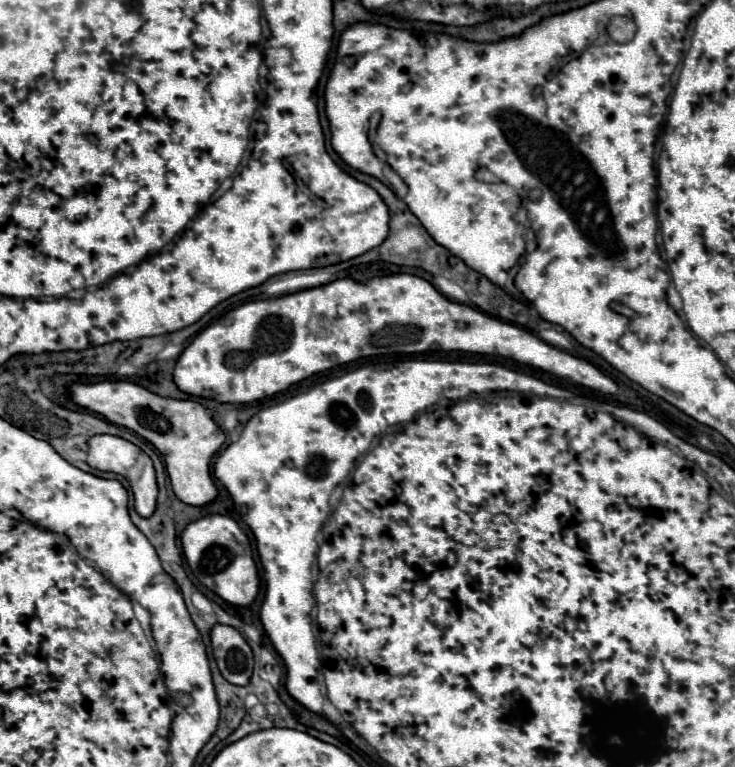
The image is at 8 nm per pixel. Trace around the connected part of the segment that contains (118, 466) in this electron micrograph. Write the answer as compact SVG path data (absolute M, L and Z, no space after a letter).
M95 435L89 441L89 451L87 451L87 465L99 471L107 473L117 473L123 475L133 493L135 493L135 509L141 517L151 517L155 511L155 501L157 501L157 483L155 483L155 469L151 459L133 443L115 437L115 435Z

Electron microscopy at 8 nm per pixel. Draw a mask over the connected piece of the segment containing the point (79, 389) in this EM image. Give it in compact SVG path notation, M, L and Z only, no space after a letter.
M131 381L71 383L69 395L79 407L103 415L107 421L123 425L151 441L165 459L165 469L169 473L173 493L183 503L205 505L217 497L217 487L211 479L209 465L211 457L225 443L225 433L217 427L201 403L165 399Z

